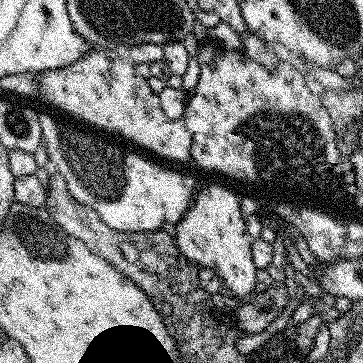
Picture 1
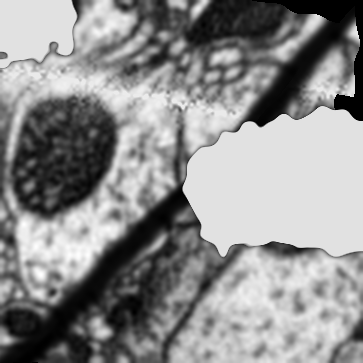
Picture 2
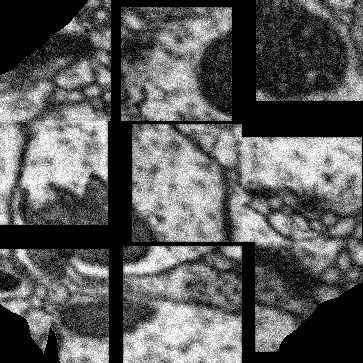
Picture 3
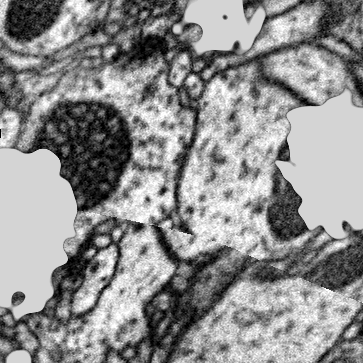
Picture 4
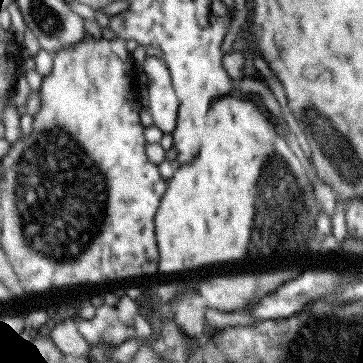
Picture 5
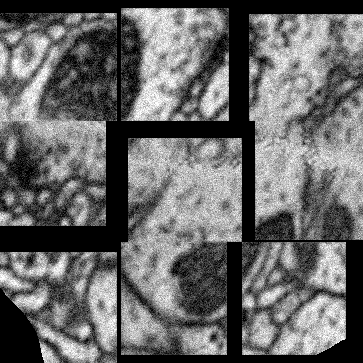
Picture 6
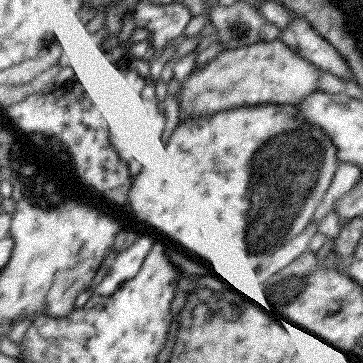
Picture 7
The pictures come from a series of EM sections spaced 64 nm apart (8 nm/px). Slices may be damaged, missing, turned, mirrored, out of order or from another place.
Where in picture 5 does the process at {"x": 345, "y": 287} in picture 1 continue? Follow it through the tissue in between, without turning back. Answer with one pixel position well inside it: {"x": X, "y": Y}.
{"x": 53, "y": 23}

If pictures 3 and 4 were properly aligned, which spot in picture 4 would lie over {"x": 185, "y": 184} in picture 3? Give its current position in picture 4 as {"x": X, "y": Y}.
{"x": 218, "y": 193}

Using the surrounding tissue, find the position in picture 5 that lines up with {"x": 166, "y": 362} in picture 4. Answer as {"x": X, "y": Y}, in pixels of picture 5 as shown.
{"x": 258, "y": 3}

